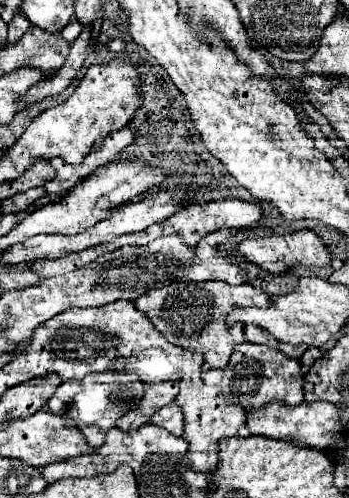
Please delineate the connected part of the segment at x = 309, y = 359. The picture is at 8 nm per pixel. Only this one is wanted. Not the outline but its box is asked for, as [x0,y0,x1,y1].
[299,348,323,368]

